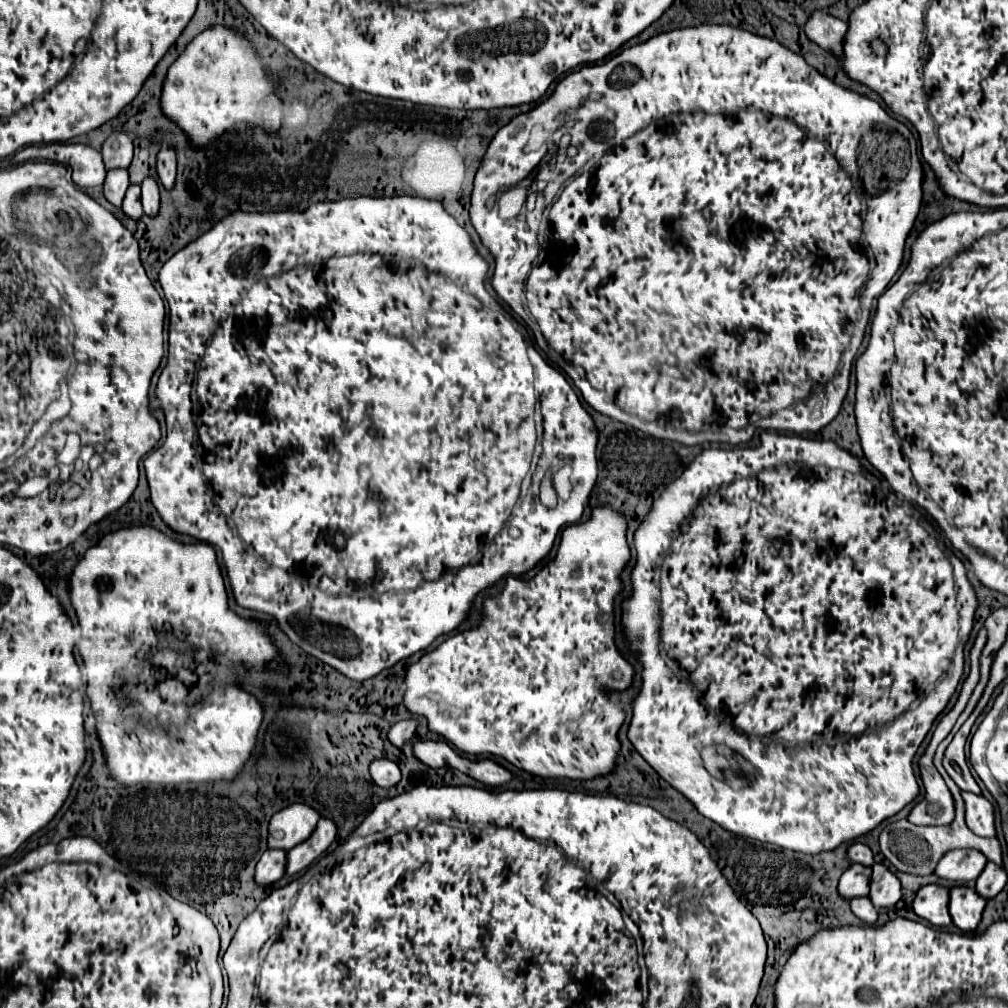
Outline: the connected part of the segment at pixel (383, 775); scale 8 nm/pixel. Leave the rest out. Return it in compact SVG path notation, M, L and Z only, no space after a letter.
M379 758L371 764L371 778L377 786L391 788L401 780L399 764L393 762L393 760L387 760L387 758Z

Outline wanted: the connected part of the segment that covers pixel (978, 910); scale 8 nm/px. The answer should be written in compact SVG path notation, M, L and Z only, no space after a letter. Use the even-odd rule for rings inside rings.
M955 886L951 888L949 912L953 922L963 932L973 932L983 916L987 900L975 892L973 886Z

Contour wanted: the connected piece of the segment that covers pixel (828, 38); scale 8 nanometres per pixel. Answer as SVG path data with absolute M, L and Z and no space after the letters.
M817 10L805 22L803 32L807 34L809 40L813 40L815 44L819 44L821 48L839 54L841 52L841 44L843 44L843 36L847 32L847 24L843 20L833 18L827 12Z

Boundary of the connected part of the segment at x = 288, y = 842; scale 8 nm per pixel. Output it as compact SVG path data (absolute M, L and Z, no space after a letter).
M291 804L279 810L269 822L269 848L291 850L299 842L307 840L315 830L319 814L307 804Z

